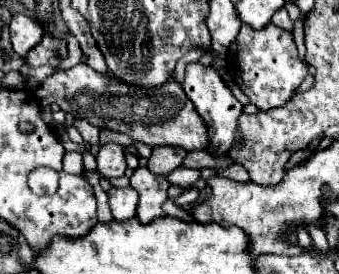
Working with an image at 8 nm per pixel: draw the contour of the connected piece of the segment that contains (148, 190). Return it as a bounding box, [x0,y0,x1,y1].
[131,166,171,224]

